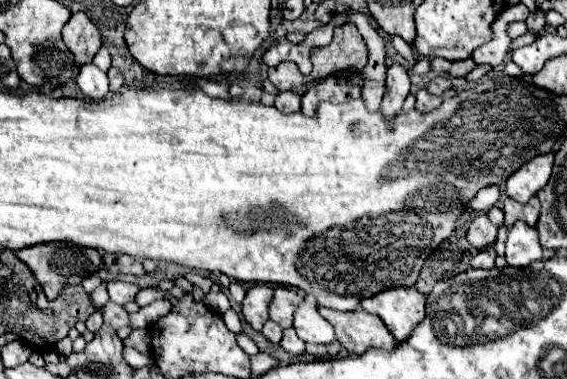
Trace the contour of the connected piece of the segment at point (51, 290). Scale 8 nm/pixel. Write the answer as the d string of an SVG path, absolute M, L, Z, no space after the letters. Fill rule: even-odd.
M67 242L37 244L37 246L31 246L31 248L25 248L25 250L17 252L17 256L33 270L35 278L43 286L43 292L45 292L47 300L55 300L59 296L59 292L67 284L73 284L73 286L81 284L83 278L87 278L91 274L99 274L101 268L103 268L103 258L101 258L101 254L97 250L75 246L75 244L67 244Z

